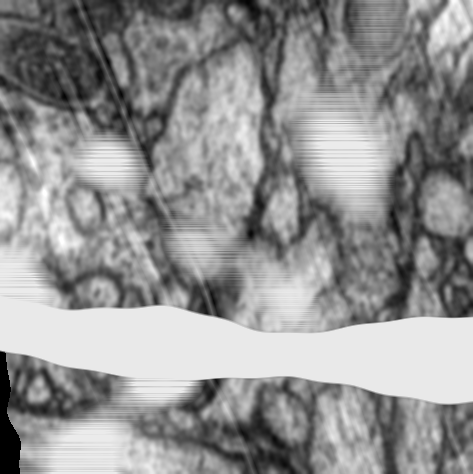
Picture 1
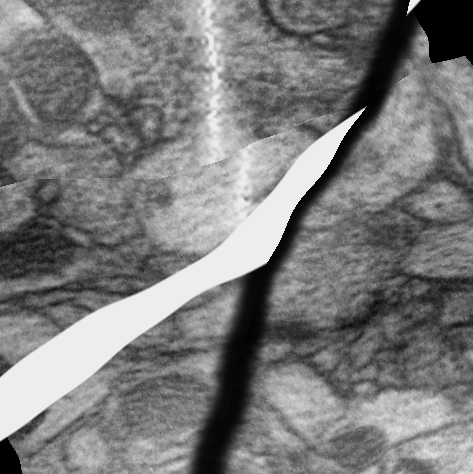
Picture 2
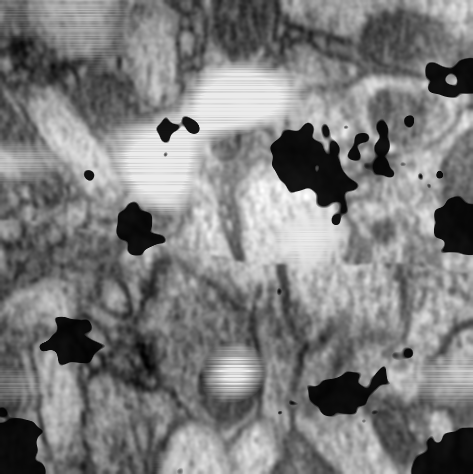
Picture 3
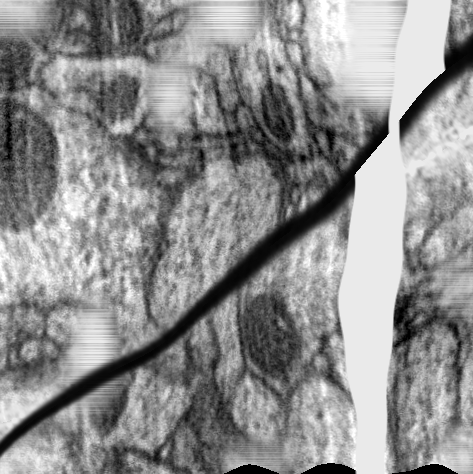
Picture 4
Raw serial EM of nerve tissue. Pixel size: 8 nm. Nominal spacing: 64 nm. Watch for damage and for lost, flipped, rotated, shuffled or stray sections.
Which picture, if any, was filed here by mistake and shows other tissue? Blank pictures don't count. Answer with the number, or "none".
none

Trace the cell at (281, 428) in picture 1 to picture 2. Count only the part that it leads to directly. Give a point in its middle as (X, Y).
(443, 203)

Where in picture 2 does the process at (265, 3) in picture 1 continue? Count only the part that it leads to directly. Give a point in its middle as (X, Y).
(113, 284)

